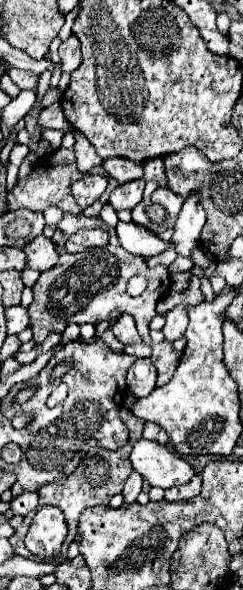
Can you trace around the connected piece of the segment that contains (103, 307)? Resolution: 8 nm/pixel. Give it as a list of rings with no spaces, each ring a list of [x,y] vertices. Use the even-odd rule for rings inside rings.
[[[65,214],[61,218],[61,222],[57,224],[57,230],[53,234],[53,244],[55,244],[55,250],[59,254],[59,262],[51,270],[41,272],[37,284],[33,286],[35,298],[33,298],[31,306],[27,308],[29,316],[31,316],[29,328],[33,330],[35,344],[41,344],[47,338],[49,332],[63,332],[69,324],[87,324],[87,322],[101,324],[101,322],[109,322],[111,310],[119,308],[121,312],[127,312],[127,314],[131,314],[135,318],[137,328],[139,328],[139,336],[153,350],[151,362],[153,362],[153,366],[159,372],[157,386],[167,384],[171,380],[171,376],[175,374],[175,368],[177,368],[177,362],[179,362],[179,354],[173,350],[171,344],[165,344],[165,342],[153,344],[151,338],[149,338],[149,322],[157,314],[155,306],[157,306],[159,298],[169,292],[169,286],[171,286],[167,266],[157,266],[157,268],[151,270],[145,264],[143,256],[133,256],[127,250],[123,250],[123,246],[117,240],[115,228],[107,228],[109,244],[101,250],[101,254],[97,254],[97,256],[95,254],[87,254],[87,252],[67,254],[65,252],[67,236],[77,232],[79,228],[101,228],[101,220],[99,218],[75,216],[75,214]],[[135,274],[143,274],[147,278],[149,286],[143,292],[143,296],[131,298],[129,294],[125,294],[125,286],[127,286],[127,280],[131,276],[135,276]]]

